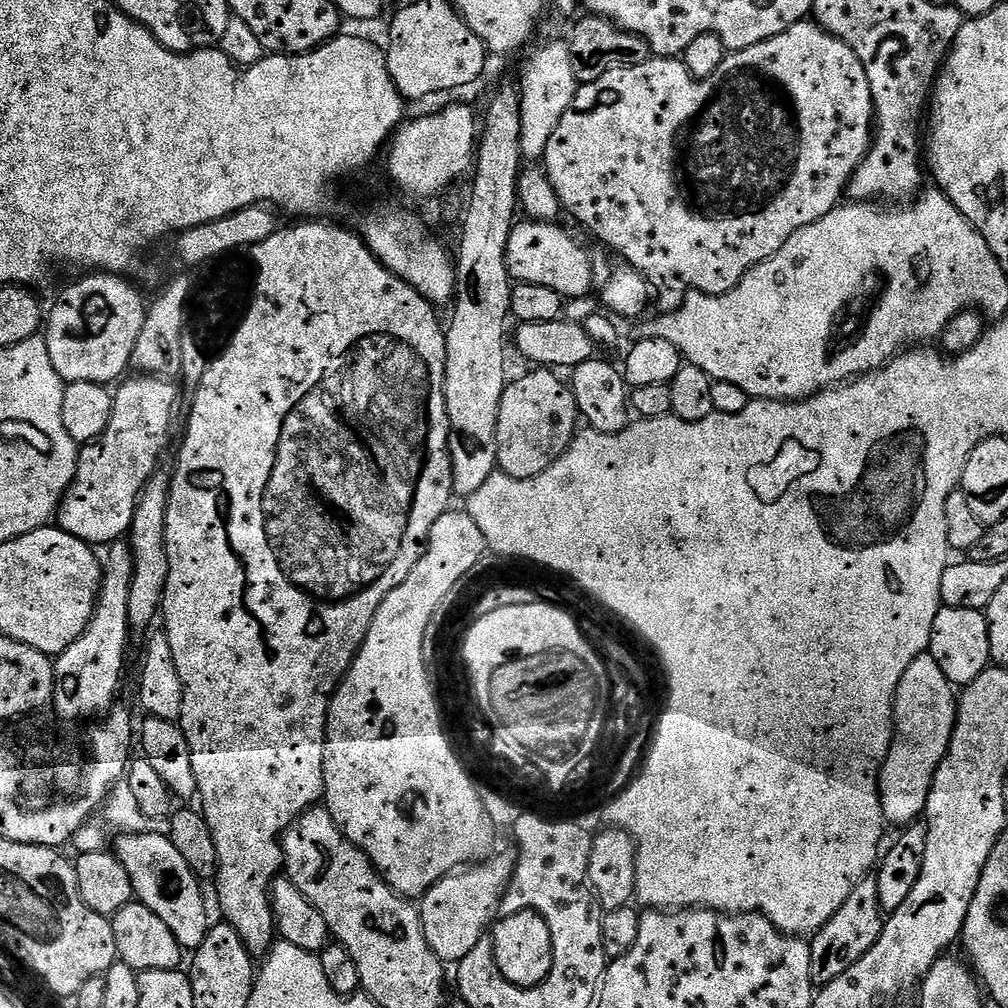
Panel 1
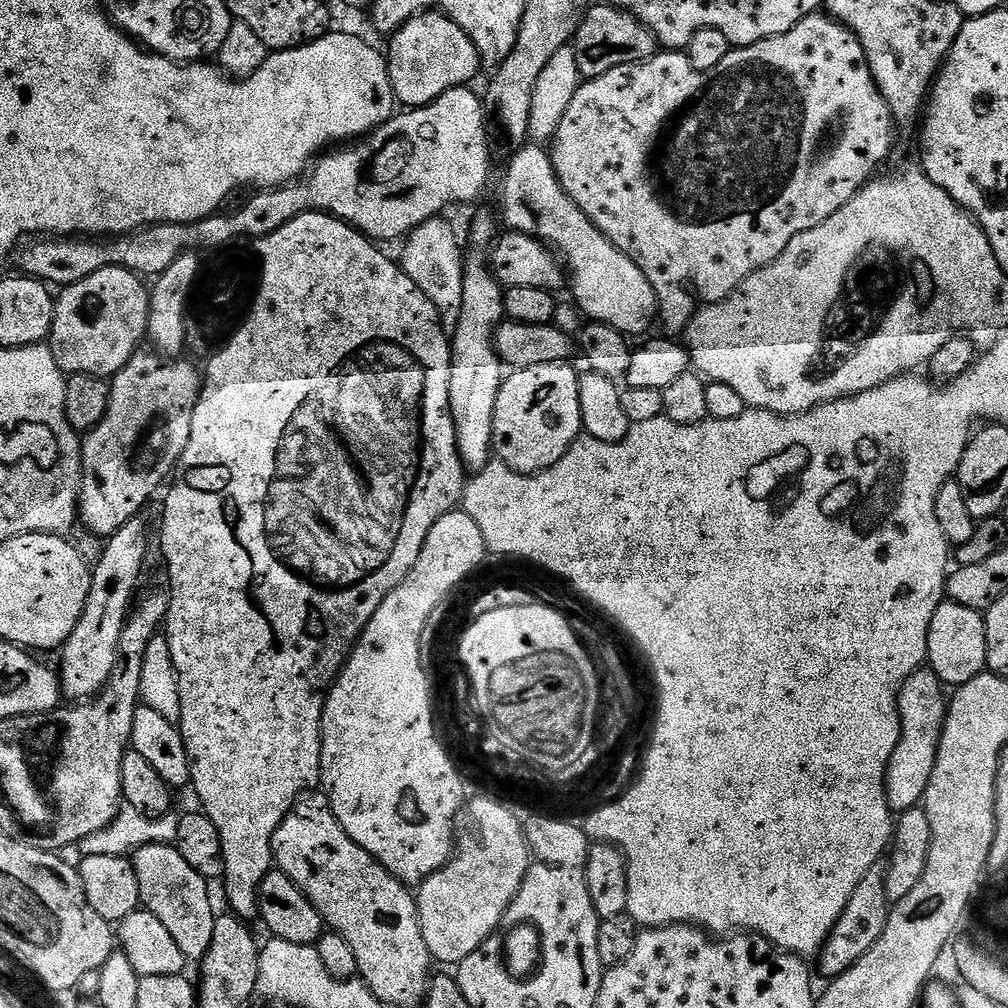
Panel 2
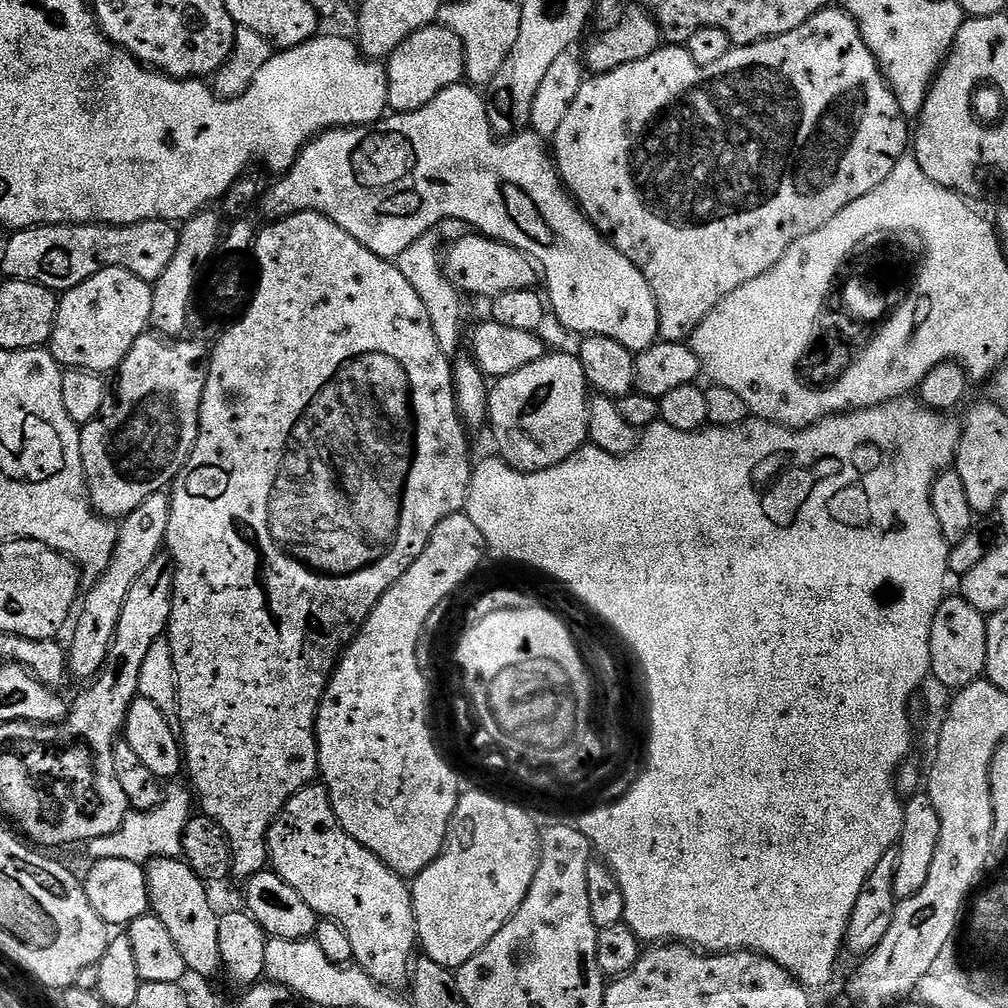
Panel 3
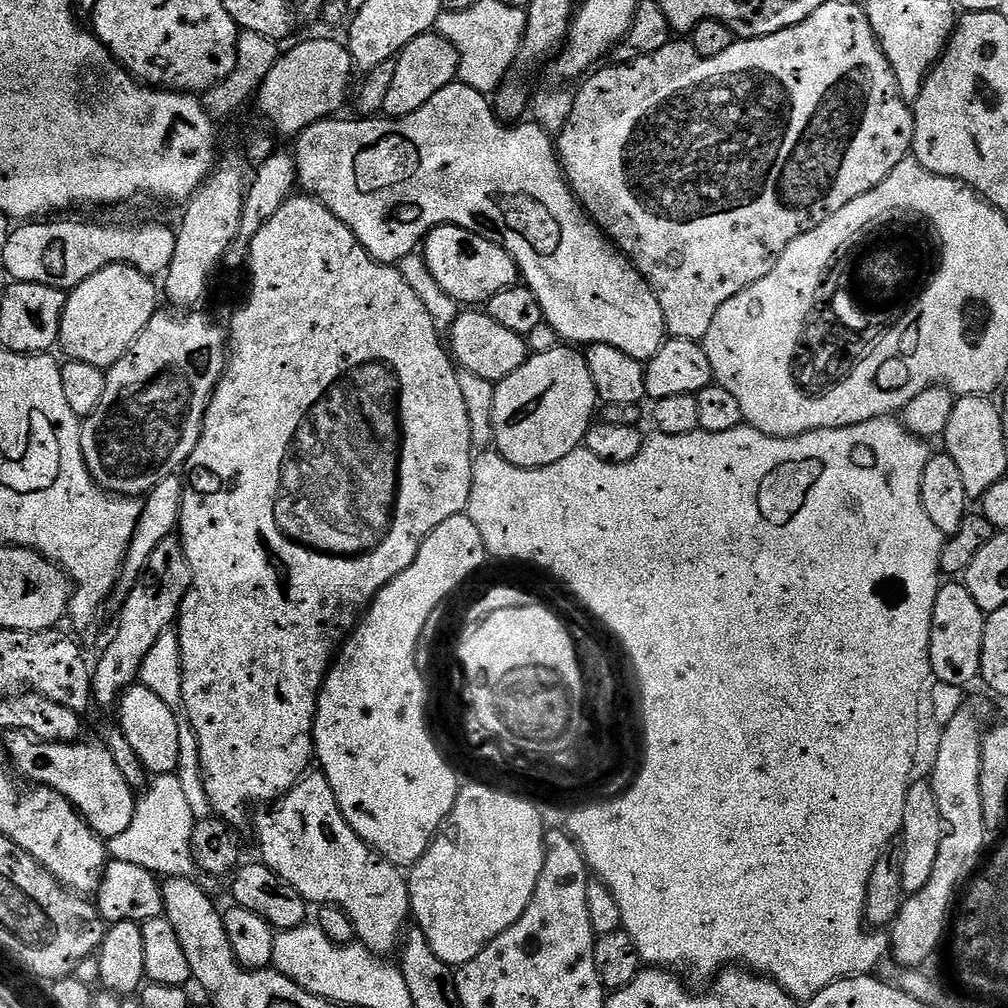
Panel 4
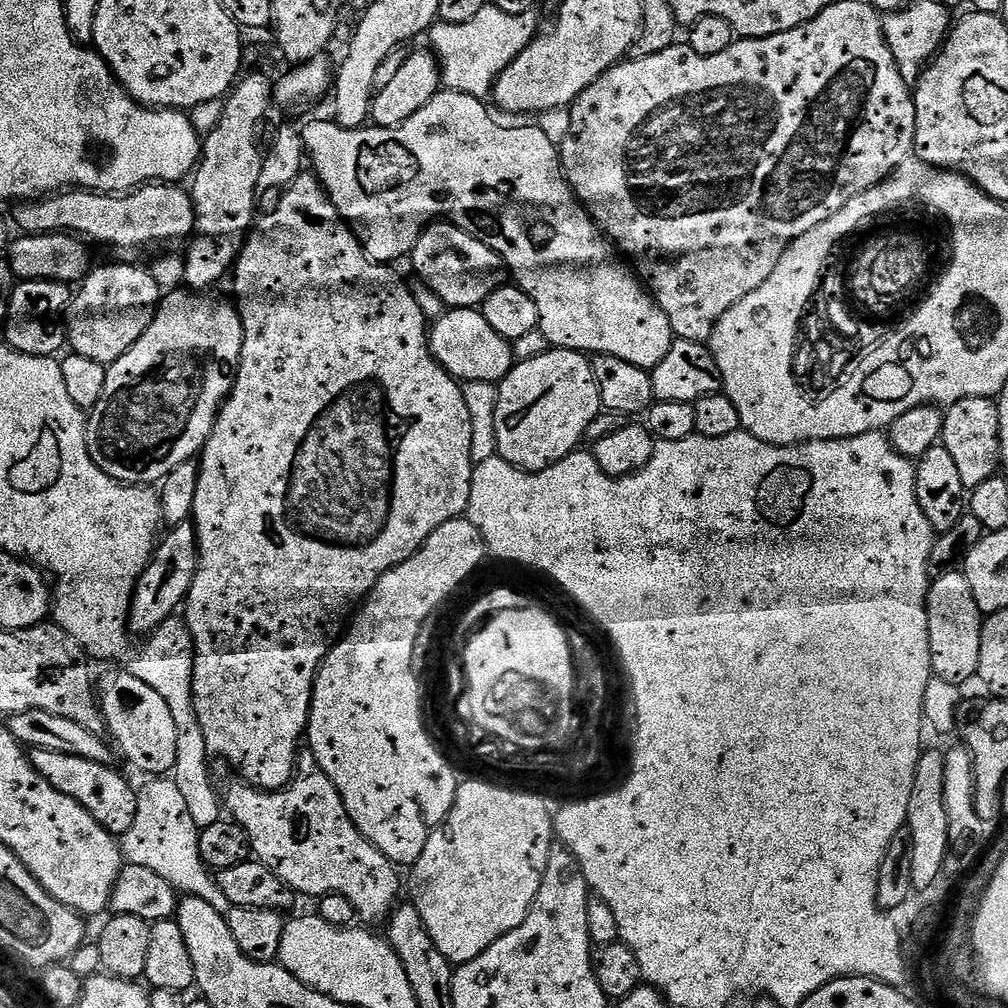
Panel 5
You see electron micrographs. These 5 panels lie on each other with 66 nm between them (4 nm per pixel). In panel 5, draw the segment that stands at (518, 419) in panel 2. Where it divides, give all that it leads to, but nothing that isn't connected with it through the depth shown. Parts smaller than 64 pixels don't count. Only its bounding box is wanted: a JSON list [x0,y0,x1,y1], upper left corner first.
[494,348,602,472]

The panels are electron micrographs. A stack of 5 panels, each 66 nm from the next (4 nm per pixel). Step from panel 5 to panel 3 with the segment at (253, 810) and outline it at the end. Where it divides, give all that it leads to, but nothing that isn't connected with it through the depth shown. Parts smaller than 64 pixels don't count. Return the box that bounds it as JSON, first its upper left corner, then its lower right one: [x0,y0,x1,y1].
[268,783,418,990]

